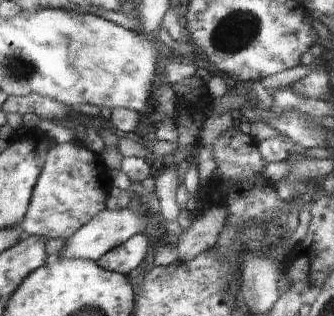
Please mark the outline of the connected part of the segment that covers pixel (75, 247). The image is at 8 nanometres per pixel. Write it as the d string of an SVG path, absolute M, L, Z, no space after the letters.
M126 208L126 210L104 209L100 214L96 214L90 222L79 228L71 238L66 239L64 250L56 257L79 258L80 260L92 260L92 262L96 262L109 250L124 244L134 234L142 232L144 226L146 226L146 214L147 212L144 210L136 213L129 208Z

